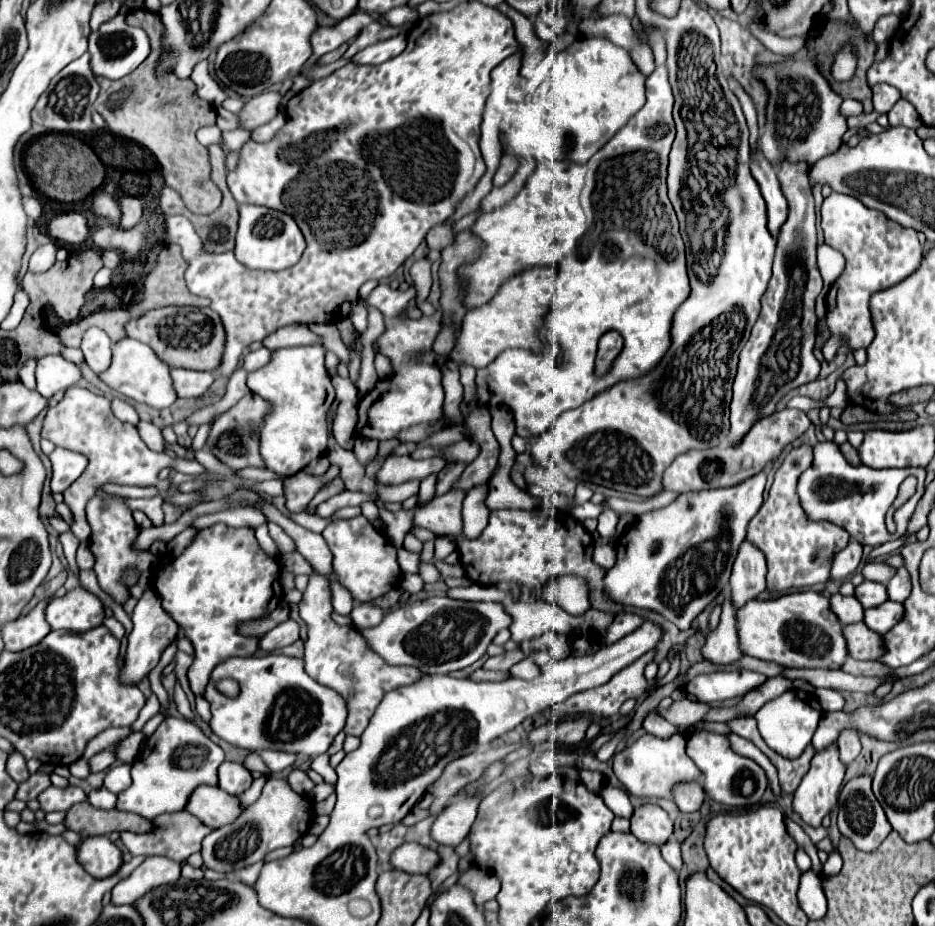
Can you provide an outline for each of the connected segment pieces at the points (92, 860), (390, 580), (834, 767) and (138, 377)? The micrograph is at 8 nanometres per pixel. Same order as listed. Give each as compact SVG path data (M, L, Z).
M87 837L77 849L77 859L85 871L97 879L115 875L123 867L121 851L107 837Z
M363 515L329 523L323 531L323 537L333 553L333 573L355 601L363 603L375 599L377 595L385 595L385 591L399 586L402 572L397 561L396 548Z
M837 745L819 751L811 759L811 769L803 777L793 799L793 809L807 825L821 827L823 817L829 815L837 803L843 775L845 765L839 761Z
M123 339L113 345L113 363L101 379L115 389L117 393L129 397L131 401L137 403L147 403L149 407L171 407L177 401L177 391L173 389L173 379L171 379L171 367L163 363L153 349L149 349L141 341L133 339Z

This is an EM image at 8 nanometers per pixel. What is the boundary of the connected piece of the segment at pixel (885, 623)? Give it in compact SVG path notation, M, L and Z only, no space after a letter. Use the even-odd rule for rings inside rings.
M885 601L881 607L873 607L873 609L865 609L865 625L877 633L887 633L889 627L893 627L895 623L899 623L905 615L905 607L903 603L895 603L895 601Z

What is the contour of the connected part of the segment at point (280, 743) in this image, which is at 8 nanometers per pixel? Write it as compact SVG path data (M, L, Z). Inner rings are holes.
M261 655L261 657L247 657L247 659L227 659L225 663L217 665L211 673L209 685L203 695L209 705L211 705L211 729L217 737L223 741L247 749L247 751L263 751L263 749L273 749L273 751L283 751L283 753L295 753L295 755L307 755L307 757L317 757L323 755L333 737L343 729L345 725L345 701L341 695L337 695L333 689L313 681L305 669L303 661L295 657L285 657L285 655ZM221 679L235 679L241 687L237 697L227 697L223 695L215 683Z

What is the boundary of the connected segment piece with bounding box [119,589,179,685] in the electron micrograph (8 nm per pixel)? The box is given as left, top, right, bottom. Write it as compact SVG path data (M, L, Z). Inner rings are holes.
M147 589L143 597L137 601L135 611L133 611L133 631L129 635L129 645L125 653L125 667L121 669L121 681L135 685L141 677L149 675L149 671L159 663L161 653L165 651L167 645L173 643L173 639L179 633L179 625L171 619L171 615L163 609L161 599L155 589Z

